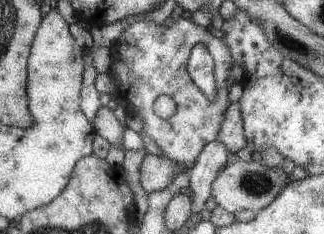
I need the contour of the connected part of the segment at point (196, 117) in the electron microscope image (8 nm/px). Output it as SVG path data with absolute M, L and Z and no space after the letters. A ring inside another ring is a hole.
M144 16L127 26L108 46L111 58L108 72L115 78L116 95L124 102L126 111L132 115L137 114L142 119L142 128L138 133L141 139L147 136L165 158L190 169L195 166L201 148L215 141L221 128L223 114L229 106L229 87L225 82L231 75L233 60L229 56L229 48L212 29L199 26L189 18L179 16L176 19L173 21L169 16L162 24L157 25ZM196 44L203 44L213 59L217 89L215 100L207 100L187 73L190 52ZM161 95L170 97L175 104L173 115L167 119L160 118L153 111L153 103Z

